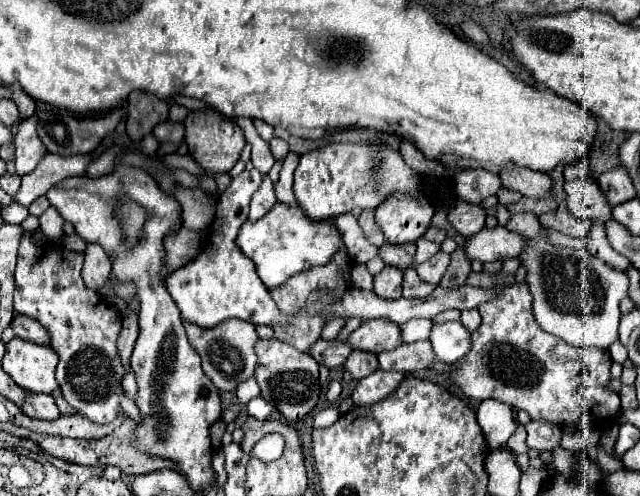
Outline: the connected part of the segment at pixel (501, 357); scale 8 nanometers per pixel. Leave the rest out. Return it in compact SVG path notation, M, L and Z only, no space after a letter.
M525 282L505 286L501 294L497 294L497 298L483 302L479 306L483 322L475 332L471 332L471 350L467 352L467 356L451 364L447 378L469 398L475 398L475 400L497 398L513 408L527 410L531 420L545 420L545 422L553 422L561 426L561 424L573 424L573 420L577 420L575 416L579 414L591 416L595 424L617 416L621 408L619 394L607 388L607 382L611 380L609 350L571 346L555 338L553 334L545 332L533 316L531 302L533 298Z

